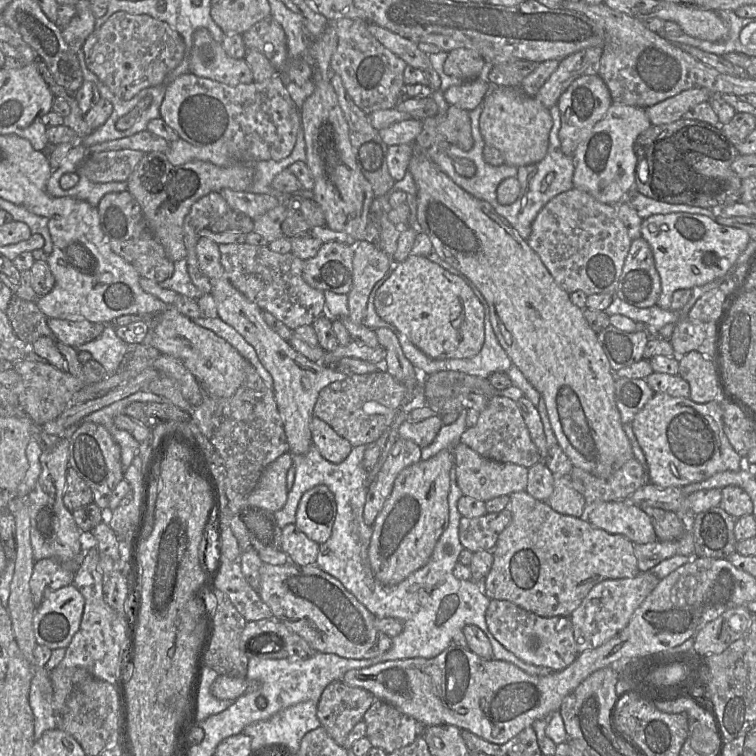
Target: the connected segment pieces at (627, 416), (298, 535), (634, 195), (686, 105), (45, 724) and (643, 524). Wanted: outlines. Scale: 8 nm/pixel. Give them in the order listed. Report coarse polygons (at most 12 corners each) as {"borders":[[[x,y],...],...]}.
{"borders":[[[615,379],[615,401],[622,424],[652,398],[645,379]],[[295,524],[282,529],[289,561],[314,565],[320,544]],[[631,189],[630,205],[642,219],[674,212],[714,220],[712,209],[657,201]],[[693,88],[645,108],[651,125],[681,119],[714,95]],[[66,648],[52,650],[44,667],[33,668],[29,705],[34,739],[57,728],[54,690],[49,671]],[[624,501],[591,507],[594,527],[634,544],[658,540],[649,516]]]}

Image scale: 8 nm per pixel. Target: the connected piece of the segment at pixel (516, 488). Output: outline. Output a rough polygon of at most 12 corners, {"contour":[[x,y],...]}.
{"contour":[[454,447],[464,496],[487,502],[526,491],[528,468]]}

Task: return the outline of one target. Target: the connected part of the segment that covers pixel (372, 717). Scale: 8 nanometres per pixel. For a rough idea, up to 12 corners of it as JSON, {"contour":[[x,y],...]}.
{"contour":[[383,700],[363,720],[372,746],[388,754],[425,727]]}

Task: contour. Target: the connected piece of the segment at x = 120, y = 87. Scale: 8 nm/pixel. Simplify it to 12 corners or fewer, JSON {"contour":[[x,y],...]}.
{"contour":[[117,11],[84,41],[88,69],[130,100],[183,60],[168,23]]}

